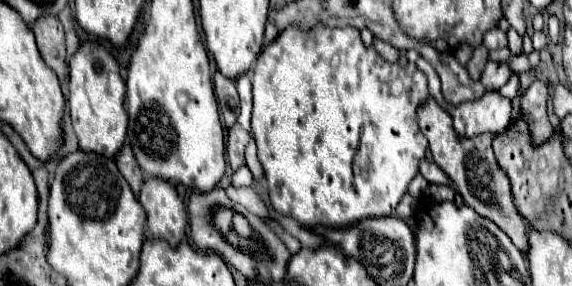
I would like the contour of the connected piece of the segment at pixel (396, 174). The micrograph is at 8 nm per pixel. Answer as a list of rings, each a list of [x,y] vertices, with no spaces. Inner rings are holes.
[[[286,27],[278,39],[266,45],[258,55],[252,89],[252,135],[258,145],[258,159],[264,167],[270,203],[276,213],[300,221],[306,229],[316,225],[334,229],[348,227],[368,218],[372,211],[378,211],[372,213],[374,217],[394,215],[428,147],[418,127],[416,111],[418,105],[428,101],[430,93],[426,75],[416,63],[408,61],[406,67],[400,67],[398,63],[384,61],[372,47],[362,45],[360,31],[354,27],[320,27],[310,31]],[[354,181],[366,181],[366,186],[354,189]]]

